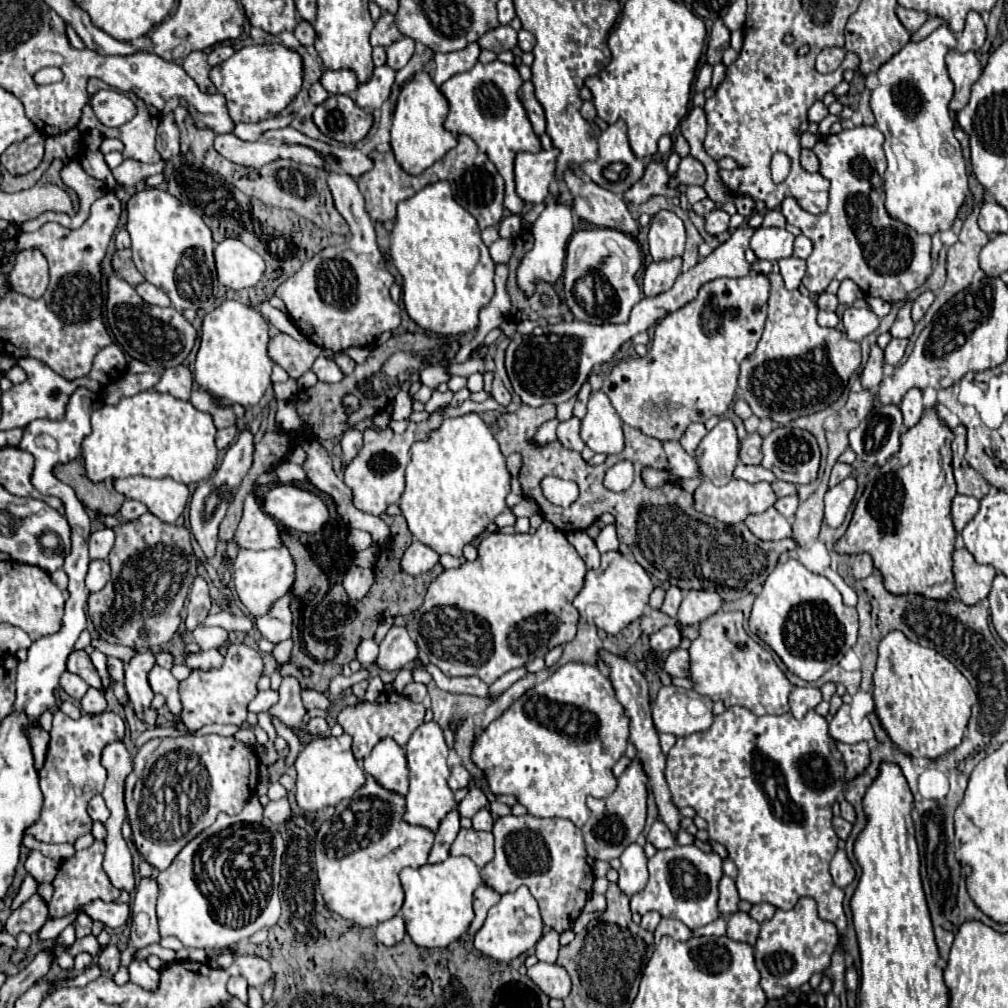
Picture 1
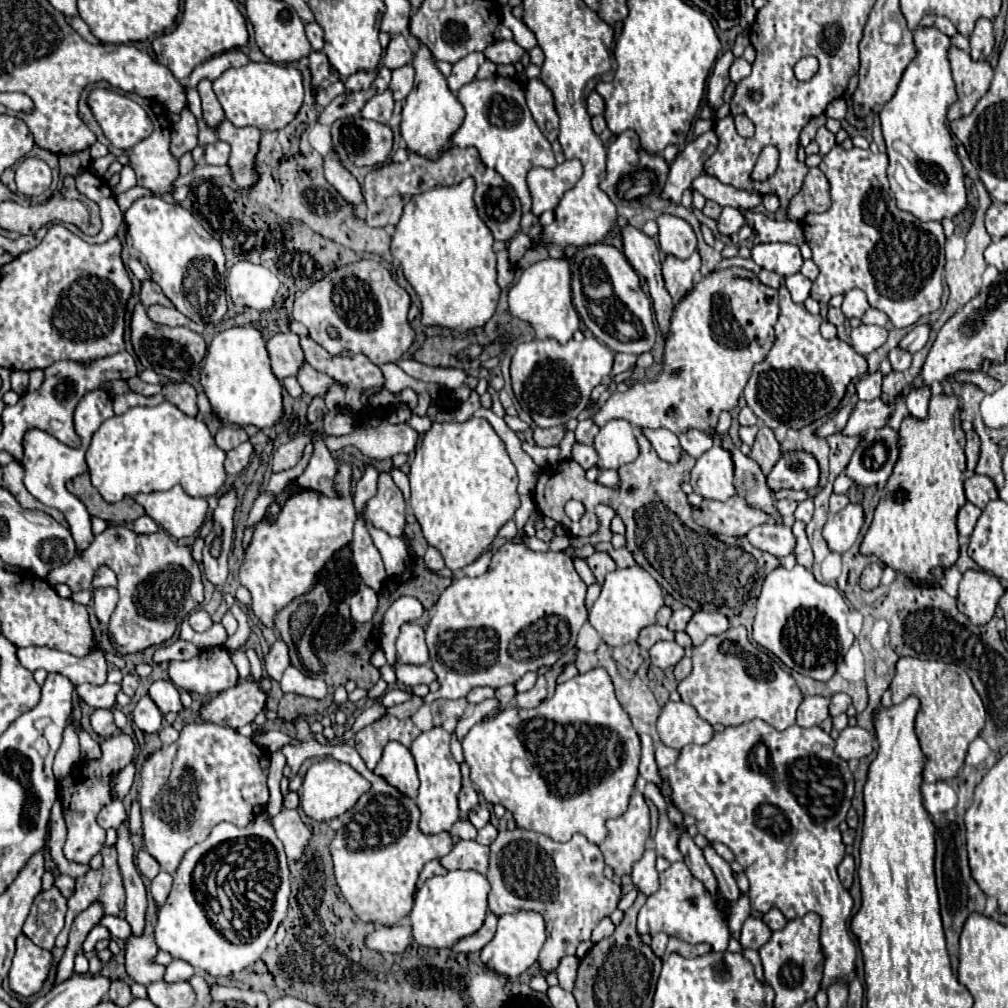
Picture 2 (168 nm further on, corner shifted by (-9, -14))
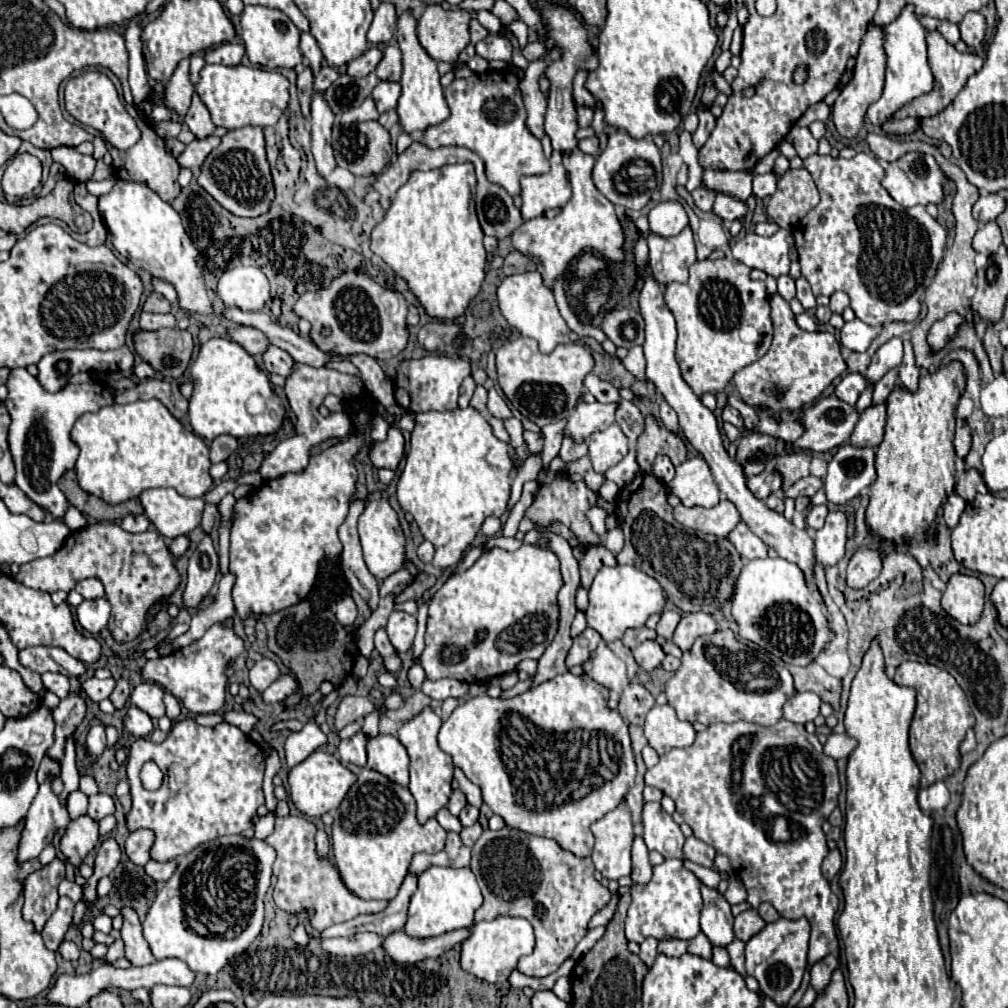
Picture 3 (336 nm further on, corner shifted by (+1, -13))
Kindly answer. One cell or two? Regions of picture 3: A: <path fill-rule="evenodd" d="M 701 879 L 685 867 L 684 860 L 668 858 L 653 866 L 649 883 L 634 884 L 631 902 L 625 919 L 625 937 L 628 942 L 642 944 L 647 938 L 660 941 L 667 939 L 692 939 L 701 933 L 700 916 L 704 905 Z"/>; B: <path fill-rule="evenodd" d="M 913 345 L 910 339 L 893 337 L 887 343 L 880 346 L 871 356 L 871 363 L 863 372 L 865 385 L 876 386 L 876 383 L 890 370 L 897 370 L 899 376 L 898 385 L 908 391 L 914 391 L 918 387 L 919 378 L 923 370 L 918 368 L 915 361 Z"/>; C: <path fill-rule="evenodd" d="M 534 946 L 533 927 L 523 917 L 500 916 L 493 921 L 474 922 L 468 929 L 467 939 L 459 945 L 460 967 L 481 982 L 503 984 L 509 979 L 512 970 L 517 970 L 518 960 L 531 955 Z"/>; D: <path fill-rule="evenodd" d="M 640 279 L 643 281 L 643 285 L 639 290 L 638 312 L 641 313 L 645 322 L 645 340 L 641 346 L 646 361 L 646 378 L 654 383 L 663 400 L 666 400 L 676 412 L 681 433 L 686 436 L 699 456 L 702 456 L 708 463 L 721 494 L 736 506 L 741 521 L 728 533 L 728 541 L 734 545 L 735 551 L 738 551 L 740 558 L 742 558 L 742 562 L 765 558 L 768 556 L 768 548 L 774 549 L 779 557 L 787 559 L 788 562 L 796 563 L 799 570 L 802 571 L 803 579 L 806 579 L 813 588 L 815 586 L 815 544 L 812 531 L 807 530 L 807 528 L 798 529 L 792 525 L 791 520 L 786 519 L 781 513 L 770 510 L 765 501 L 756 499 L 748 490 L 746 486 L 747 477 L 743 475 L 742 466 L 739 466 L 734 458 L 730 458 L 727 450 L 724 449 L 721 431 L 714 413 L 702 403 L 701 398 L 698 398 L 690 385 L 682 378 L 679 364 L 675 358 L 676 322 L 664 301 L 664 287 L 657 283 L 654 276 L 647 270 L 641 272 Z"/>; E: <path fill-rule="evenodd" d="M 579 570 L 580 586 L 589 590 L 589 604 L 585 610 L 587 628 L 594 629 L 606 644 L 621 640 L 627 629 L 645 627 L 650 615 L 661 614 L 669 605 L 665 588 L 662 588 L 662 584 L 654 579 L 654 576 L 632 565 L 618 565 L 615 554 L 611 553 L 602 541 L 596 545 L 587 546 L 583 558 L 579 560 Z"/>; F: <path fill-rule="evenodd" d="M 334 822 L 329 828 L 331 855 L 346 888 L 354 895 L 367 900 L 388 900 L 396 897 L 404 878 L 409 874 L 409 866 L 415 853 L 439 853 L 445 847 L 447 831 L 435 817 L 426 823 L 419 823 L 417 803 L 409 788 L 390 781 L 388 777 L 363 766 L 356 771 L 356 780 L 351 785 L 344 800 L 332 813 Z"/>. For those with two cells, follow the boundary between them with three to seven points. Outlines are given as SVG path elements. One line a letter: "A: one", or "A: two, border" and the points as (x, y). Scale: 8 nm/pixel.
A: one
B: two, border (903, 341), (902, 359), (897, 369)
C: one
D: two, border (741, 519), (755, 534), (769, 546)
E: two, border (617, 564), (604, 566), (592, 579), (589, 589)
F: one

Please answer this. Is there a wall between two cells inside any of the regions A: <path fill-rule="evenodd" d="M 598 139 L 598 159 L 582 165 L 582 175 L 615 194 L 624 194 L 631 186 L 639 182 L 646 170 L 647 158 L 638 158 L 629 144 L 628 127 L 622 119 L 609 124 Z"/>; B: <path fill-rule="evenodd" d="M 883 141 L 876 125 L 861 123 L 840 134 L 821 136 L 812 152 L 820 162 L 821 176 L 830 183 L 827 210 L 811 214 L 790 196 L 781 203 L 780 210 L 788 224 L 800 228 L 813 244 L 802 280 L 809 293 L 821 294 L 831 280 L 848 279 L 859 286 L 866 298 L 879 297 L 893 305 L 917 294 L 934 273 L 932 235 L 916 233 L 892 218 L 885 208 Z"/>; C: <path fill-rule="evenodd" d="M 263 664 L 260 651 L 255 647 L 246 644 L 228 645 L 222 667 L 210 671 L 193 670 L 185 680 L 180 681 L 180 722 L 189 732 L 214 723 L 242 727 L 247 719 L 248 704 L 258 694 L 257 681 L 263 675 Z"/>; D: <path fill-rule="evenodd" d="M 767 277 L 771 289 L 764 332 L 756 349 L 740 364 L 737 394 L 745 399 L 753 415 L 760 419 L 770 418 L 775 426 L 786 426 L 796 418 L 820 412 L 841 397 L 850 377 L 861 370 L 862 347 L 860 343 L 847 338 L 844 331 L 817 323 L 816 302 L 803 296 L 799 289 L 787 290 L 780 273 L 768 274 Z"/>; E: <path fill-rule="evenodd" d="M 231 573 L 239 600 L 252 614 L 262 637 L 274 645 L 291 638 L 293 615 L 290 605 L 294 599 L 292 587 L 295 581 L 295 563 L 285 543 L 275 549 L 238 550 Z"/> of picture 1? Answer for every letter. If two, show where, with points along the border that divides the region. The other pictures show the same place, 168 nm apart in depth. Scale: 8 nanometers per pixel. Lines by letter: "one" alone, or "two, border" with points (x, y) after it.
A: one
B: one
C: one
D: one
E: two, border (291, 591), (285, 593), (266, 614), (260, 615), (254, 620)

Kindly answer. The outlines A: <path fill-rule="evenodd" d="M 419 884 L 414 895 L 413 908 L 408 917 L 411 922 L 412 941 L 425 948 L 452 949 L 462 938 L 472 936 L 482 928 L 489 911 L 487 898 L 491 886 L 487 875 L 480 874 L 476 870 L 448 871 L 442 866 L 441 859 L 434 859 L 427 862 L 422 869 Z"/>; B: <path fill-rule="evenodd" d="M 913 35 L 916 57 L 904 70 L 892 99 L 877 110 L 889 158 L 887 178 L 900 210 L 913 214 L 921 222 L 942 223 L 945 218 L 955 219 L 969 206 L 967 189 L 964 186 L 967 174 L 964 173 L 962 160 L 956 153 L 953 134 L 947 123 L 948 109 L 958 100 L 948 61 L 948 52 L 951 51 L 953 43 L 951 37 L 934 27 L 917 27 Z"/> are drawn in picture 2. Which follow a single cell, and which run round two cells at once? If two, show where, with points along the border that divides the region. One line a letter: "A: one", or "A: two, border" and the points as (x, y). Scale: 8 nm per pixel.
A: two, border (448, 871), (444, 874), (429, 877), (420, 884)
B: one

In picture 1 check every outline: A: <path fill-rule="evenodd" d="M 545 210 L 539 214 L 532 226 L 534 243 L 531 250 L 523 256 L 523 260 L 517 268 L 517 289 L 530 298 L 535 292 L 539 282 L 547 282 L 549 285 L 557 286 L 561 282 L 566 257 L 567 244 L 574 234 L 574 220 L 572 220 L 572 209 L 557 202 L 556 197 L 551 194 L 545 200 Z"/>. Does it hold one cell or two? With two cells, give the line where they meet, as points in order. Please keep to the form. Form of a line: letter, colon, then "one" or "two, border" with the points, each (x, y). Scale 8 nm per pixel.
A: one

